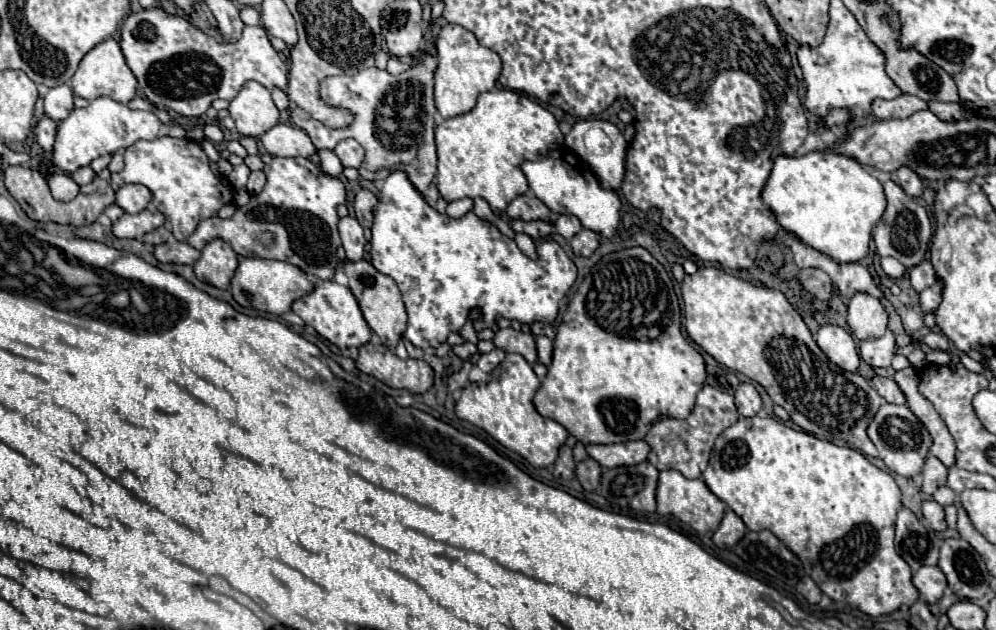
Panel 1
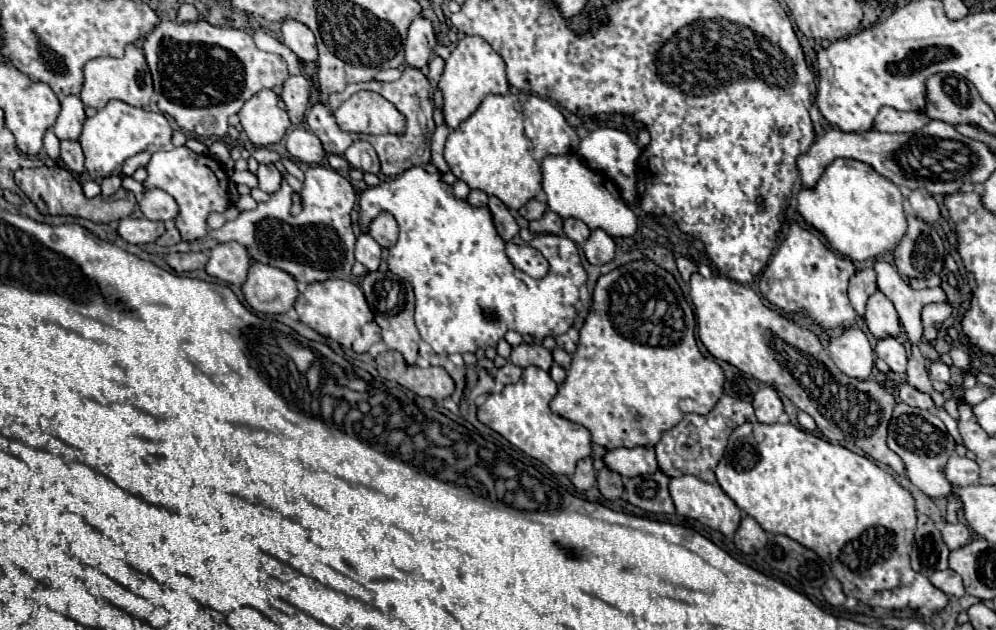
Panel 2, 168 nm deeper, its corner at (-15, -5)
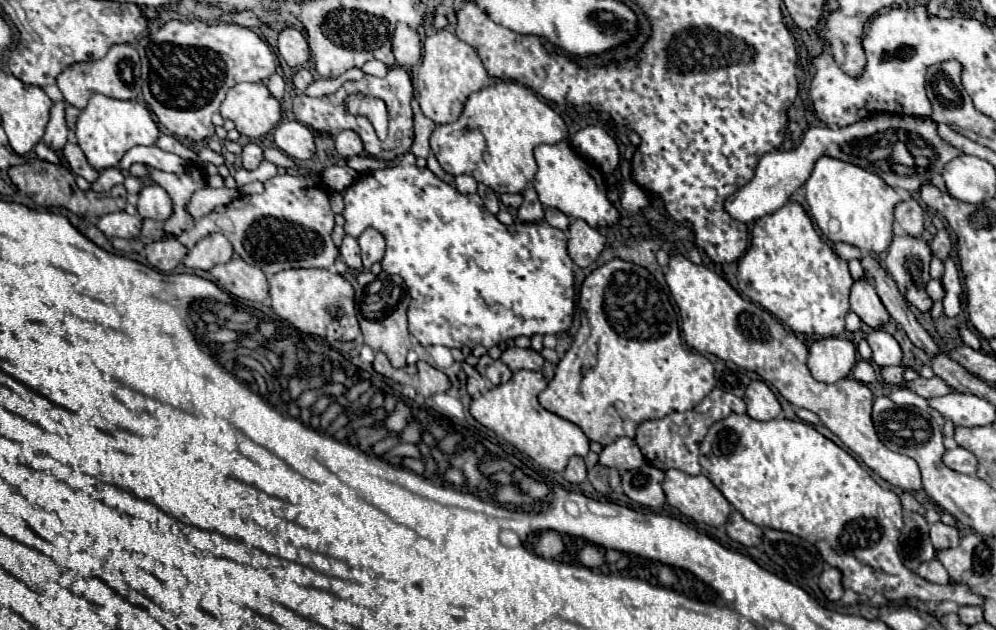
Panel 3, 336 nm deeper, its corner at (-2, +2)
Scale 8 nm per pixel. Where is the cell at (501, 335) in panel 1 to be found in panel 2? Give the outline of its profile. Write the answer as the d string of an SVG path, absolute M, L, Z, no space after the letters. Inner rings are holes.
M522 343L522 345L512 349L510 361L514 365L518 365L520 369L536 365L536 367L548 371L552 367L552 353L548 349L544 349L542 345L526 345L526 343Z

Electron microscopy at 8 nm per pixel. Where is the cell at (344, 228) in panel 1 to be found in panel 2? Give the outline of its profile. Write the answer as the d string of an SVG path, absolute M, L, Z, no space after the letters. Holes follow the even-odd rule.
M360 235L356 239L356 249L354 249L356 261L360 261L368 271L376 271L380 265L382 257L382 247L370 237L370 235Z

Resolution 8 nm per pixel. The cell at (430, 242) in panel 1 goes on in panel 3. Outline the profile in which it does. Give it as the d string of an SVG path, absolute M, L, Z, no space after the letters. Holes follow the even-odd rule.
M397 164L393 168L383 168L383 170L373 170L363 174L357 182L353 182L345 194L345 232L353 238L357 238L365 228L377 228L385 240L387 240L387 250L385 256L381 260L381 266L385 272L389 274L399 274L411 294L411 304L407 310L409 316L409 332L419 340L421 346L433 346L433 344L441 344L447 348L475 348L477 344L491 348L495 344L499 344L501 340L509 340L509 338L517 338L517 336L533 336L533 334L559 334L559 332L567 332L573 320L573 308L575 308L575 290L573 290L573 260L567 254L567 238L561 230L551 228L549 224L541 222L541 224L525 224L525 222L515 222L511 226L501 224L491 212L487 212L487 208L483 208L483 200L479 200L477 194L461 194L457 192L457 188L449 182L443 182L441 178L437 178L429 168L419 168L417 164Z

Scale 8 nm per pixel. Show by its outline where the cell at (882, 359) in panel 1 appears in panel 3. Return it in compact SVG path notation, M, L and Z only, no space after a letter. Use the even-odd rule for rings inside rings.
M873 330L867 336L867 342L869 342L871 350L873 350L873 362L879 364L881 368L893 366L893 364L901 364L903 352L901 352L897 340L889 332Z

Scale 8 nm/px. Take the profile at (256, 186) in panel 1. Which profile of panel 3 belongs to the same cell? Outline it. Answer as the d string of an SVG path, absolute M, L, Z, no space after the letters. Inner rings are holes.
M253 142L245 144L241 160L243 160L243 168L245 170L255 170L263 162L263 150L257 144L253 144Z

